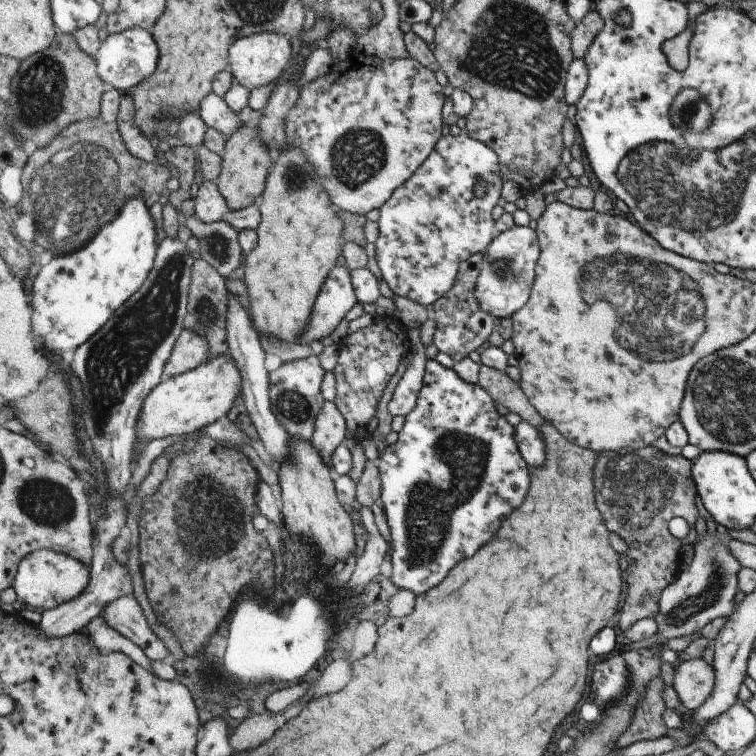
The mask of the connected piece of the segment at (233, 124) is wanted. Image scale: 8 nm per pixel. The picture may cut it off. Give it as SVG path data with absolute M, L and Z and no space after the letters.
M214 92L208 94L200 104L199 114L209 127L220 130L227 138L243 125L237 113L229 108L227 101Z

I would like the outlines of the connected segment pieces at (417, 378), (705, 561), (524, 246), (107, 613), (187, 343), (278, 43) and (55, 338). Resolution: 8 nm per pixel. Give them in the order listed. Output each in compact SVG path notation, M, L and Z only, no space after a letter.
M421 325L410 329L412 339L413 357L408 368L404 372L388 405L391 416L406 417L418 403L427 364L427 346L421 340Z
M706 533L705 538L699 542L691 544L693 558L690 558L690 564L685 570L679 570L675 580L666 586L658 596L658 609L652 616L657 625L657 634L665 640L669 638L677 638L691 634L696 630L701 630L705 624L711 622L717 616L725 616L726 618L733 612L737 596L736 590L736 574L741 568L737 559L727 550L725 540L720 536L712 537Z
M515 225L498 233L484 252L484 263L475 289L477 300L485 312L500 319L512 318L529 302L541 251L540 236L533 228Z
M121 597L107 604L102 617L108 626L141 648L150 660L166 663L173 660L167 646L151 630L143 608L135 598Z
M186 328L176 342L164 374L171 377L188 373L209 360L210 342L202 334Z
M266 32L249 35L236 40L231 45L230 70L234 74L234 80L246 86L250 91L279 81L291 60L291 38L279 33Z
M143 195L128 198L119 214L88 242L85 250L59 256L39 272L33 288L33 334L49 350L65 354L95 337L148 280L160 248L157 224L149 207Z

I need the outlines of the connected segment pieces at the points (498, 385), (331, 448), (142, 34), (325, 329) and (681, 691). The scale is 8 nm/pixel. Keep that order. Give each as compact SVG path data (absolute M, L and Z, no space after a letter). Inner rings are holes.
M482 365L479 385L490 392L497 404L502 404L509 412L518 414L534 427L539 428L546 421L536 406L532 405L520 383L505 371Z
M325 401L316 422L312 443L318 448L324 461L332 466L332 458L348 436L348 422L335 401Z
M135 27L122 33L109 34L95 58L101 78L104 78L110 88L131 92L157 70L160 47L155 42L152 31Z
M336 266L325 281L320 296L317 297L308 328L297 343L311 346L313 342L321 342L323 338L331 336L357 302L351 270Z
M702 657L675 664L672 688L687 710L695 710L711 694L714 672Z

